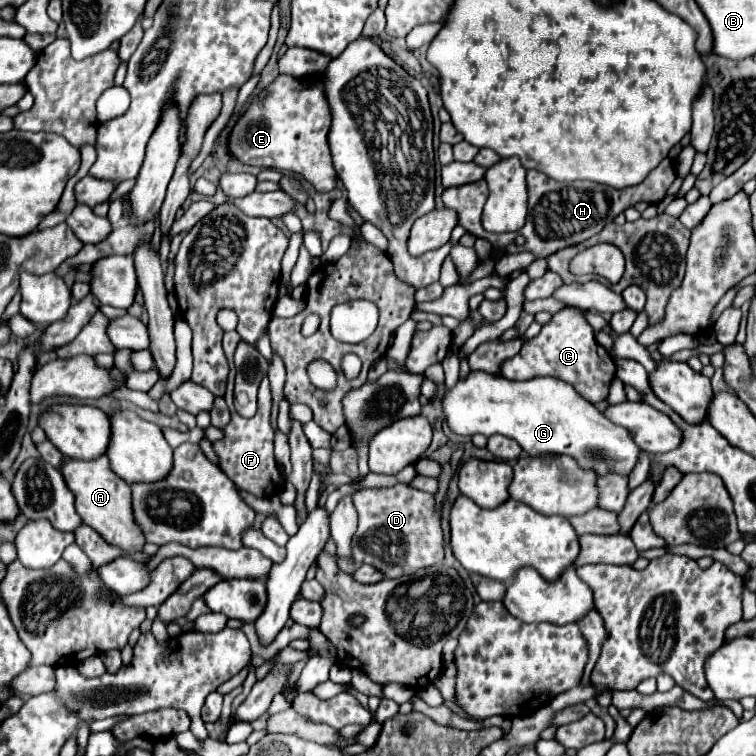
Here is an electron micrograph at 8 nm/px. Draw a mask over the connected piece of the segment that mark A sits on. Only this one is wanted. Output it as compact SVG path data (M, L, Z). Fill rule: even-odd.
M106 456L98 460L66 458L60 472L64 474L68 488L76 496L76 512L90 528L94 528L110 546L126 552L142 552L142 548L146 546L146 538L140 526L136 526L136 520L132 518L132 488L122 478L116 478L116 474L112 474Z

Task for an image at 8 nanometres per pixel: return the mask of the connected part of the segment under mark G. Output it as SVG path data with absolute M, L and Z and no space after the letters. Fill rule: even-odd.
M472 370L452 388L446 388L440 402L444 420L454 434L504 434L518 440L530 456L566 454L576 458L582 468L594 468L600 476L608 472L630 474L640 452L626 428L610 422L592 402L584 400L560 378L540 376L516 382L500 374Z

